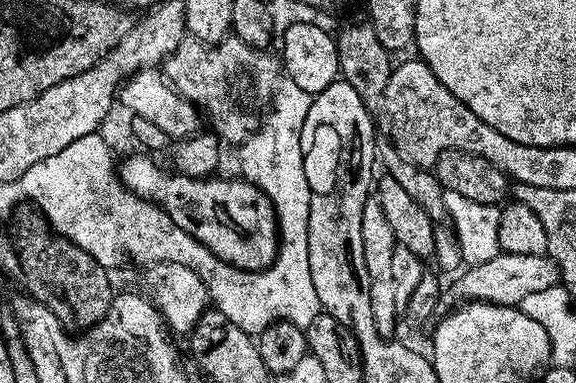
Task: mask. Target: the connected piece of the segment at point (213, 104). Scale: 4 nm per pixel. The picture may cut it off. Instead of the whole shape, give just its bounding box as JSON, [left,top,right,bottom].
[163,36,279,144]

